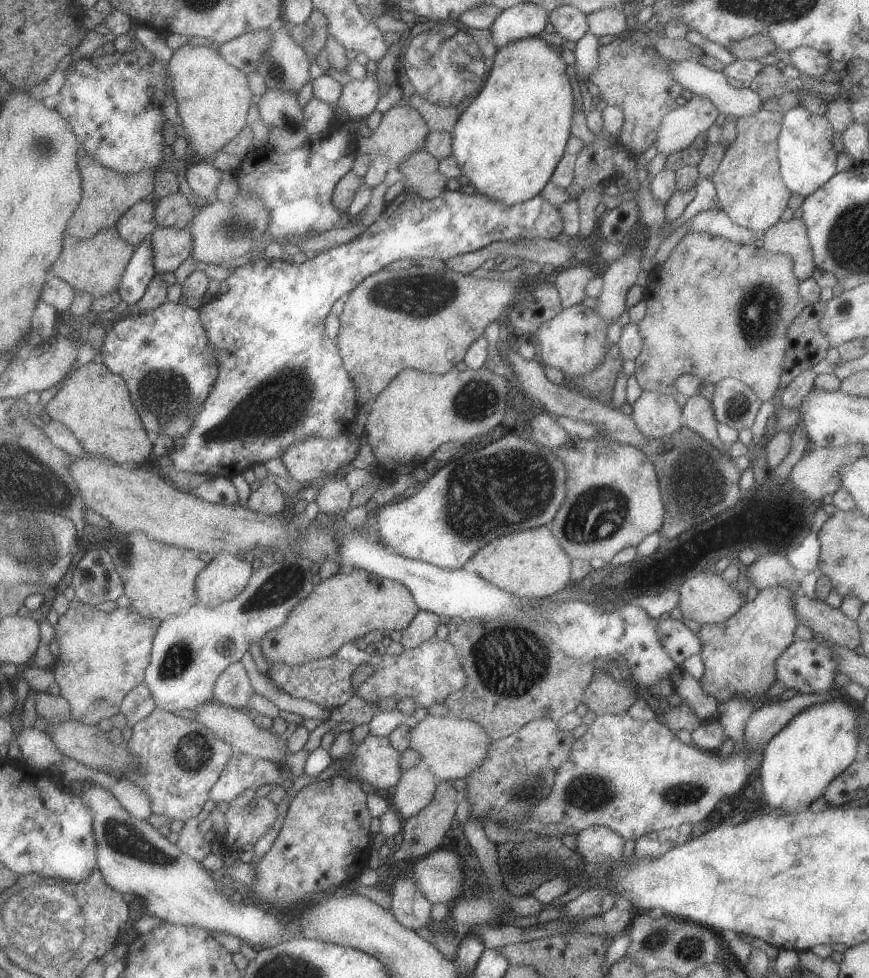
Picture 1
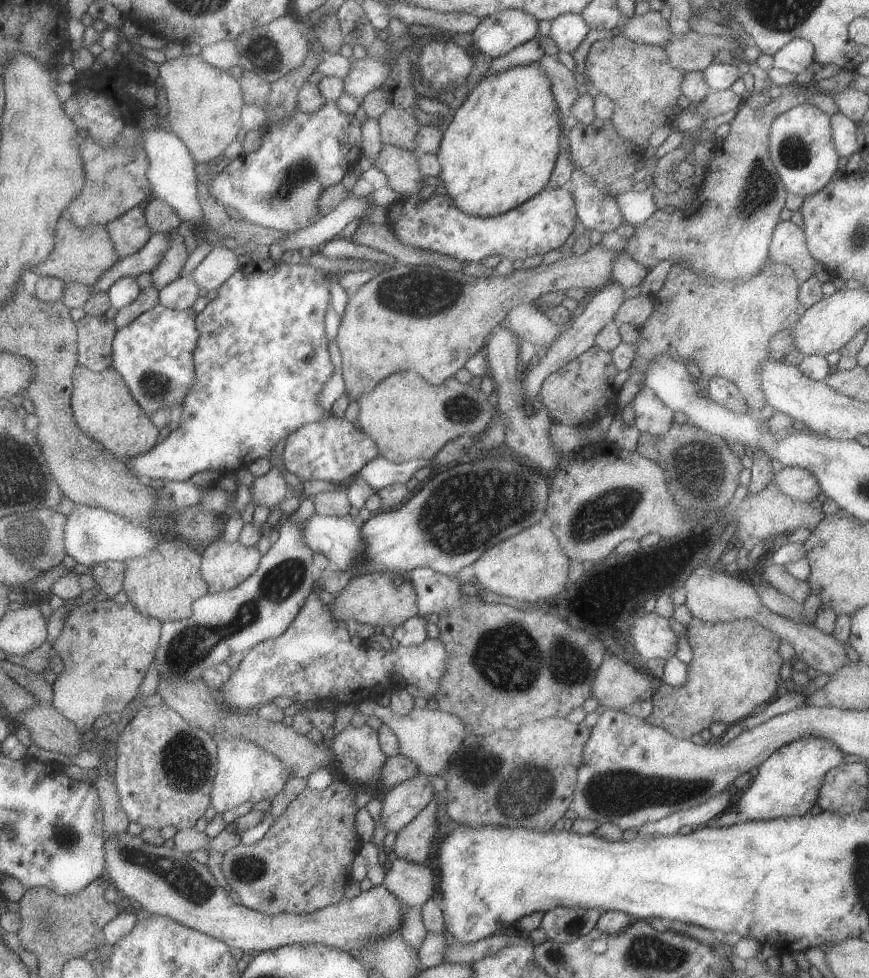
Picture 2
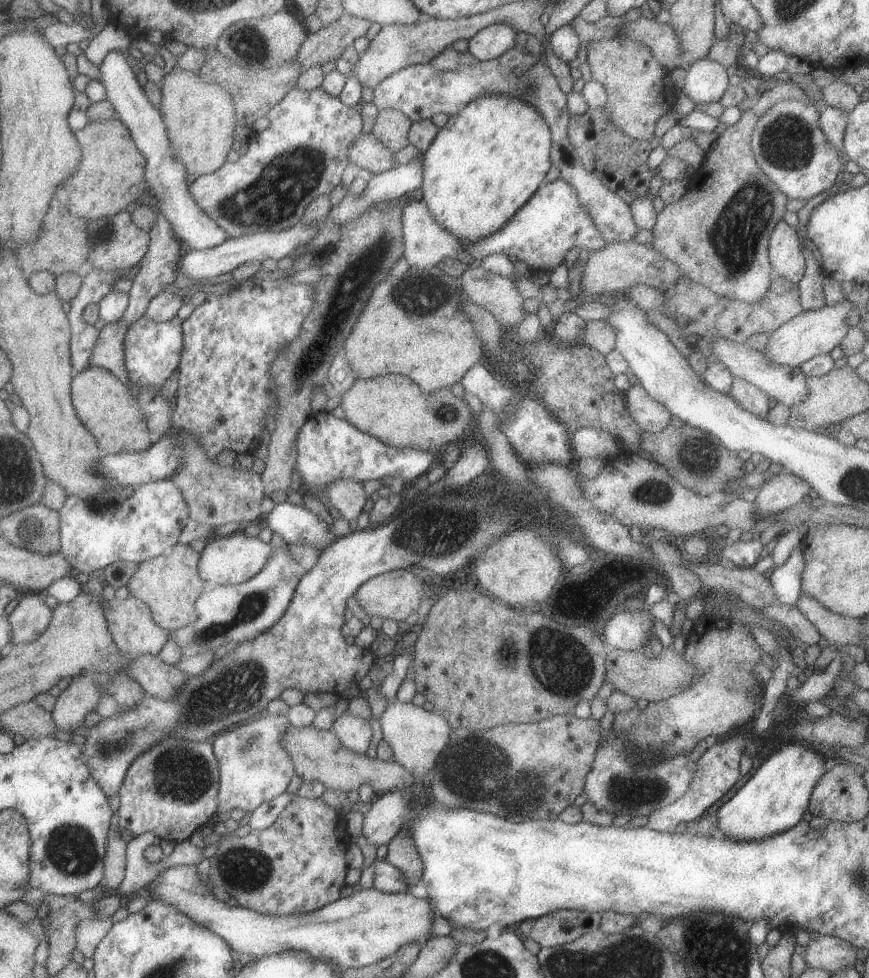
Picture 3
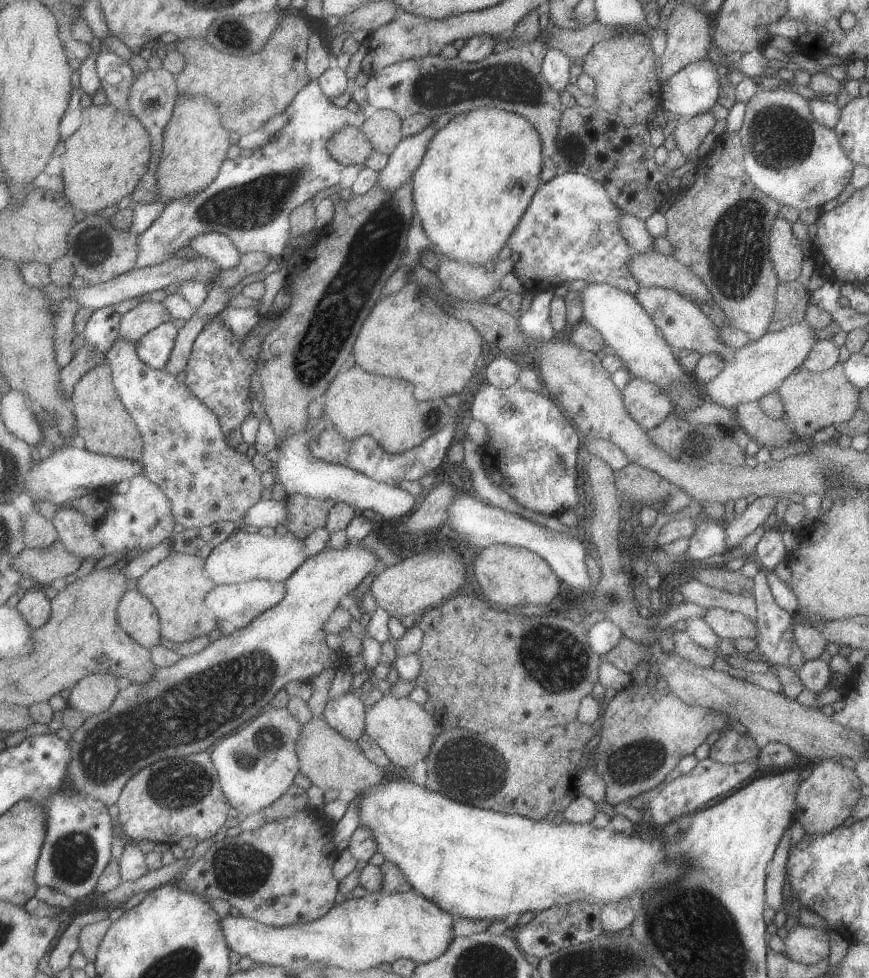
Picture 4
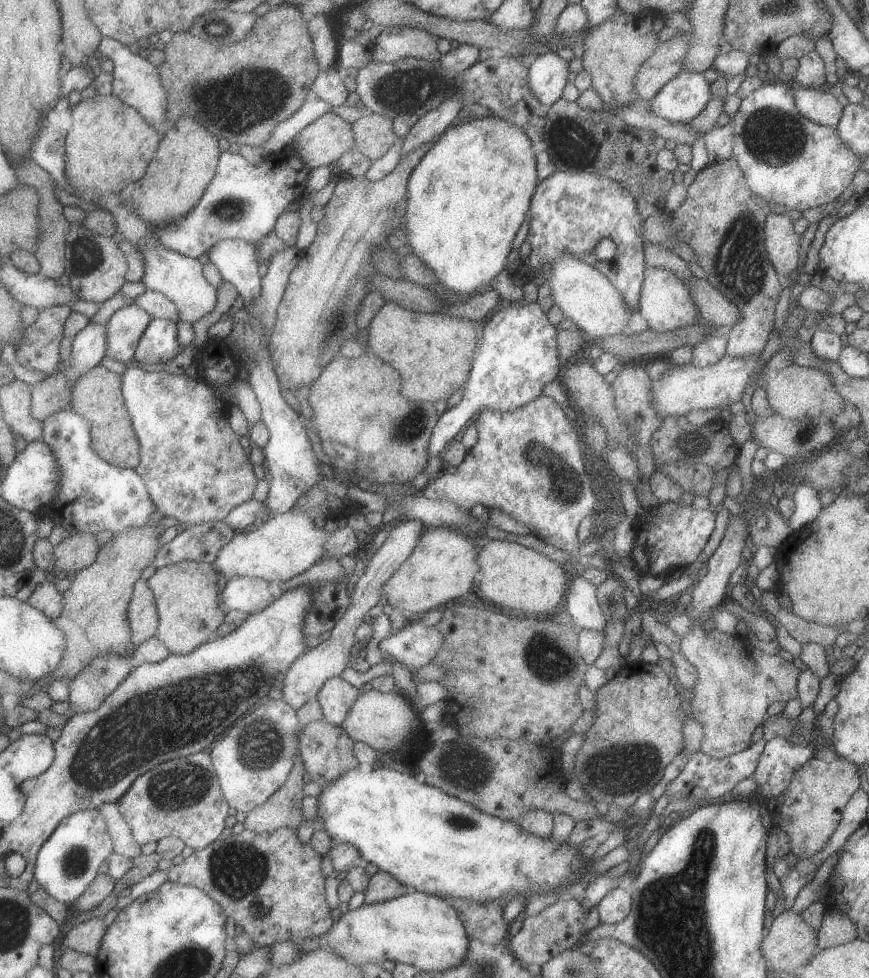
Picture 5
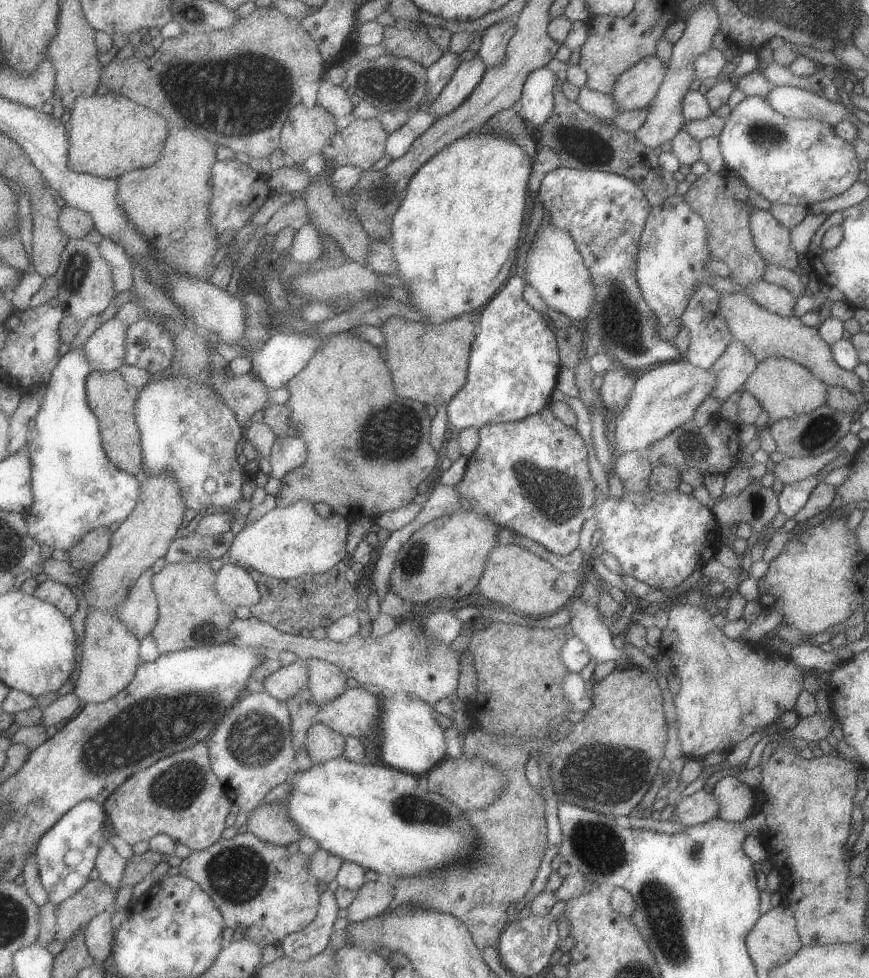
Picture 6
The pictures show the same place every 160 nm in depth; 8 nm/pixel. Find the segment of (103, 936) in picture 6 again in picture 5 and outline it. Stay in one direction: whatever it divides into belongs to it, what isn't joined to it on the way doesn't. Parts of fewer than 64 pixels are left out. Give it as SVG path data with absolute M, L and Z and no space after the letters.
M100 918L84 920L65 934L60 948L95 957L99 952L99 946L102 946L105 930L105 924Z

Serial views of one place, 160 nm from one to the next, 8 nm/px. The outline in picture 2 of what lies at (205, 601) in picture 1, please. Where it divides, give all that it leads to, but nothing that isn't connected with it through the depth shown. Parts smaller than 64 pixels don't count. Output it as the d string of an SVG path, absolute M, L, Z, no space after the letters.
M221 537L205 547L200 556L199 568L207 584L207 593L235 588L253 574L261 558L256 547L225 542Z

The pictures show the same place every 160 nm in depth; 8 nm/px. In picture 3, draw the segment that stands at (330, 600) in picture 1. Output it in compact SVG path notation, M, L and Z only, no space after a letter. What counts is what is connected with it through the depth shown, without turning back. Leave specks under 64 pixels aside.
M398 569L385 572L363 582L354 597L359 601L363 612L370 616L379 616L381 619L405 621L405 618L419 610L419 603L426 598L429 590L423 588L425 584L417 580L409 569Z

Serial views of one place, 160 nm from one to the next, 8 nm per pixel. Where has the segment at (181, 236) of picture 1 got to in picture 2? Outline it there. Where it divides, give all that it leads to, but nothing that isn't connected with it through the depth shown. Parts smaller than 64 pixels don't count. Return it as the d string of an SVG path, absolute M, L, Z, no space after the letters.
M153 233L139 252L119 259L109 270L105 270L90 287L91 292L106 292L119 278L135 279L142 273L151 272L155 264L159 264L167 248L169 248L169 233Z

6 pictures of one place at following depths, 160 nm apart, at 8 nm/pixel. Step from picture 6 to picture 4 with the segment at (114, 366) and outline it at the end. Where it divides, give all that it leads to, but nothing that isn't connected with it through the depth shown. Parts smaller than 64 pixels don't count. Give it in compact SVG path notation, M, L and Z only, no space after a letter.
M142 302L135 308L121 314L117 338L125 338L131 344L136 344L147 332L169 321L169 312L159 302Z

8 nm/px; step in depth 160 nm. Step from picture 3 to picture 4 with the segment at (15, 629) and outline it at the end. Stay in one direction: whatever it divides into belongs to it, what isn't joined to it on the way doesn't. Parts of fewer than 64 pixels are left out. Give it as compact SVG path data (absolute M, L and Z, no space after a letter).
M43 587L28 589L20 593L20 600L14 607L29 628L37 629L49 619L51 602L44 594Z

